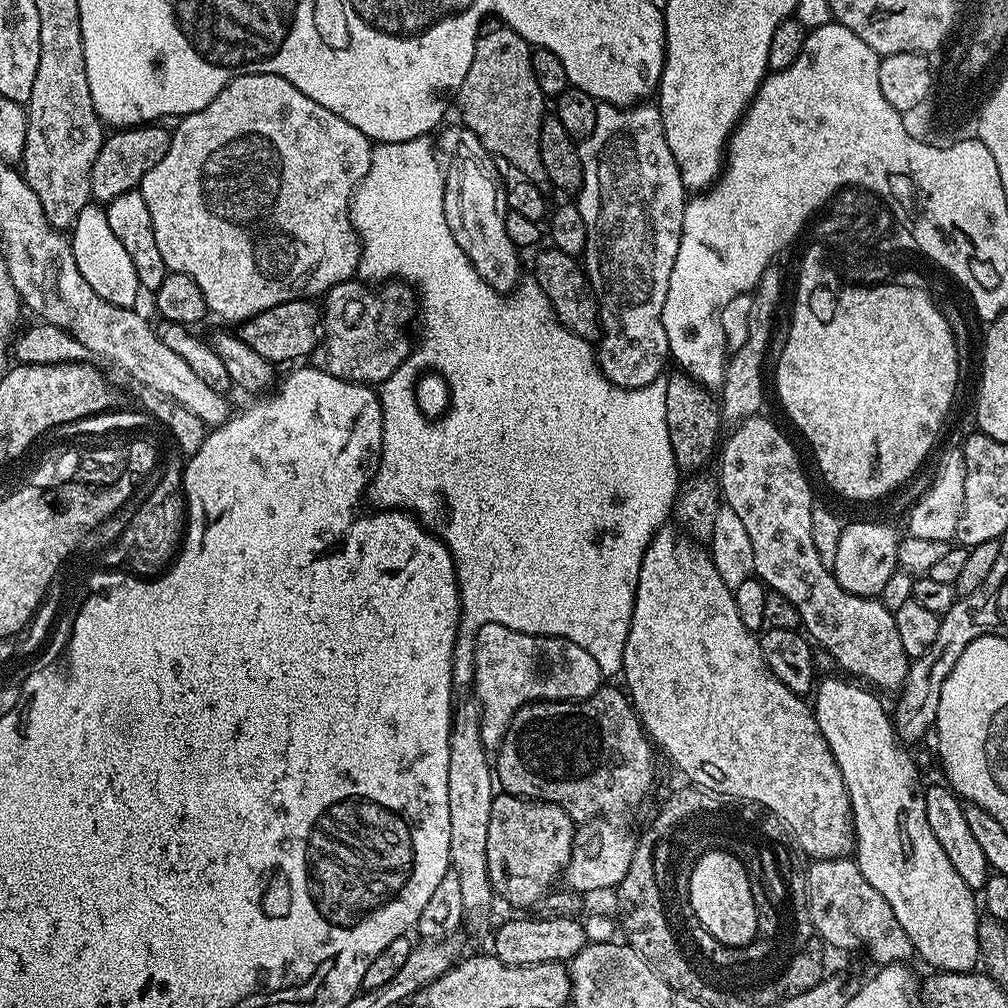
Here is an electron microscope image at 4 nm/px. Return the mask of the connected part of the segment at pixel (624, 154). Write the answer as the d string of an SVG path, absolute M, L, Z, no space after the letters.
M637 102L631 106L601 103L598 107L598 122L594 126L594 134L590 134L584 140L579 141L578 144L582 158L584 181L574 202L579 206L582 222L586 226L582 267L585 276L588 277L588 286L592 289L592 294L596 297L598 305L600 331L602 333L598 340L600 369L604 371L604 377L619 388L641 388L650 382L661 379L665 375L664 367L670 364L666 326L662 326L662 306L666 306L666 290L670 290L670 270L674 270L674 258L678 258L678 246L682 238L682 214L686 203L686 189L680 177L678 166L674 162L674 154L670 154L670 146L666 146L660 109L655 103L648 103L652 102Z

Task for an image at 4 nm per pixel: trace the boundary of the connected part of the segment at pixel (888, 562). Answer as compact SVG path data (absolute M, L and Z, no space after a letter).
M856 520L853 524L845 523L838 538L838 554L830 557L830 567L838 586L855 596L879 597L880 591L890 582L890 578L898 570L898 546L902 539L902 532L892 524L879 524L876 520Z

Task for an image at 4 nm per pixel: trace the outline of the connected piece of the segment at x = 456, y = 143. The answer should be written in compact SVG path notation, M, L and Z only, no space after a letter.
M455 123L449 128L441 127L439 129L439 132L441 131L440 140L438 139L439 155L446 161L444 168L446 226L450 226L450 234L454 234L454 242L458 242L458 246L462 246L466 258L470 258L474 270L478 270L480 277L490 286L494 286L494 290L507 294L522 279L522 273L520 273L521 253L506 234L506 216L510 211L508 194L502 188L500 192L500 172L496 169L497 161L492 153L484 149L482 142L478 142L476 135L469 128L465 128L463 123Z

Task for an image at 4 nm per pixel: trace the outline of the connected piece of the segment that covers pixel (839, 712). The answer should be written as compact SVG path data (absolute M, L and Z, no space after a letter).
M828 676L824 680L823 677L815 685L816 701L813 699L810 707L816 714L822 738L826 738L830 746L830 754L834 754L834 762L838 764L850 798L854 859L858 870L862 870L862 878L866 878L866 882L870 882L870 886L874 886L874 890L890 902L894 918L898 918L902 930L910 934L913 953L921 956L929 964L929 969L941 972L973 971L980 964L978 930L982 916L978 911L978 900L972 897L975 896L973 889L958 878L958 870L950 866L950 858L946 858L938 838L934 838L934 830L930 830L930 822L926 822L925 789L920 788L921 769L917 768L913 753L908 753L911 751L897 736L889 709L884 709L883 702L879 700L881 697L851 679L843 679Z

